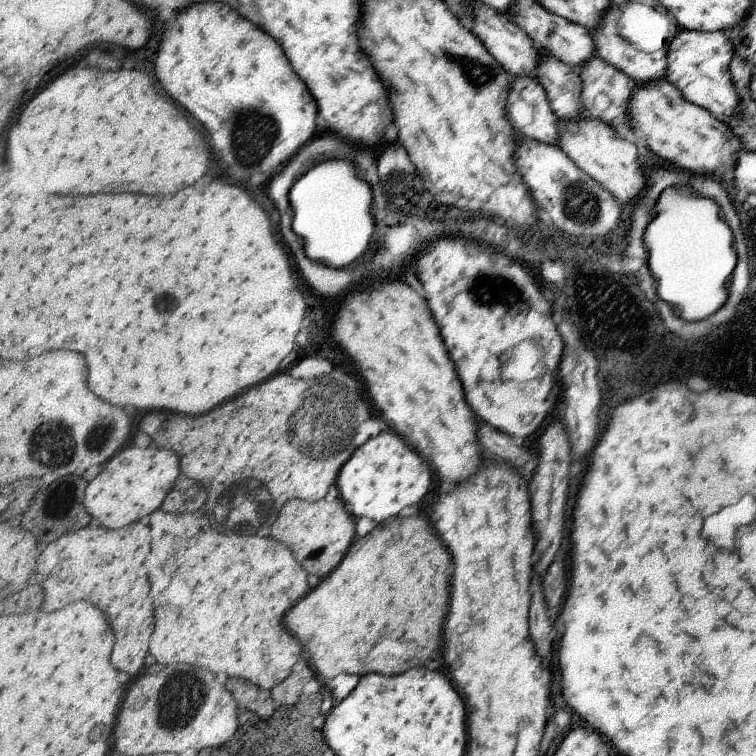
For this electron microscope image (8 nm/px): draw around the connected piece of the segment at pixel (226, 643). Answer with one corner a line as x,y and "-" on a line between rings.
161,508
151,515
148,520
153,533
158,532
158,530
162,532
162,562
158,560
156,552
148,558
148,570
150,570
150,578
152,578
152,596
158,602
156,604
158,630
156,630
154,640
152,640
152,654
154,654
155,658
158,658
157,662
160,664
172,664
172,662
174,664
180,664
180,662
186,664
188,662
188,664
194,664
194,666
204,666
204,668
208,668
208,670
212,670
216,674
224,672
224,674
230,674
230,677
246,678
246,680
249,680
261,689
271,691
276,685
286,681
291,676
292,666
300,658
302,646
287,629
284,617
300,601
300,598
304,598
305,594
308,594
311,576
304,570
299,559
292,554
291,549
283,542
276,539
272,540
271,536
260,538
256,534
252,534
252,536
248,536
248,534
224,534
220,530
212,530
210,528
210,518
206,514
202,514
202,512
196,512
196,514
185,513
186,516
176,516
176,514
166,512
166,510

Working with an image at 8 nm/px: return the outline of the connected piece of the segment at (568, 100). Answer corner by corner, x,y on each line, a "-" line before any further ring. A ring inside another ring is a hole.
539,46
540,64
532,72
543,86
551,109
559,120
574,120
584,113
580,102
581,80
572,66
554,58

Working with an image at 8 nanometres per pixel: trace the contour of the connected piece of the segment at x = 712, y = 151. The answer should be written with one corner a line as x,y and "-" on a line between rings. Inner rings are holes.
666,77
632,90
628,116
630,130
637,138
642,138
654,154
692,174
720,180
726,172
734,173
739,154
744,150
743,143
732,134
731,127
724,120
714,118
704,107
688,102

